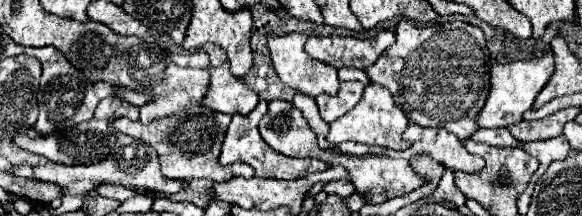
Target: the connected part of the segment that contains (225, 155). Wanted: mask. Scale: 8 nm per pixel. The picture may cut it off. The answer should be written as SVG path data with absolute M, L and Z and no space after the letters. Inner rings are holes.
M259 100L257 108L251 114L247 114L247 116L235 114L233 116L233 120L229 124L229 130L227 130L227 136L225 136L225 142L223 142L223 148L221 148L221 164L245 162L255 170L255 176L279 178L279 180L295 180L295 178L303 178L311 172L323 172L323 170L329 168L329 164L323 162L323 160L317 160L317 158L287 158L287 156L275 152L273 148L269 148L265 144L265 140L261 138L259 130L257 130L257 124L259 124L259 120L265 112L267 112L267 102Z

